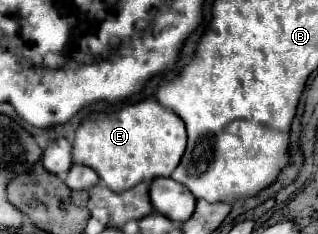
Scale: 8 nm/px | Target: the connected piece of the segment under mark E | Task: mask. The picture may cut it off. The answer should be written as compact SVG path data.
M154 99L132 103L116 113L90 115L76 129L72 159L98 173L104 185L116 193L124 193L138 183L170 177L178 167L186 149L186 131L178 115L160 107Z

